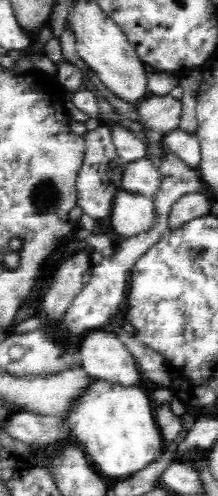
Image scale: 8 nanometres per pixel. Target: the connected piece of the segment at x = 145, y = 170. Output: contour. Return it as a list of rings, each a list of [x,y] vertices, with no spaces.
[[[149,157],[126,164],[122,173],[122,189],[151,198],[157,193],[160,179],[157,163]]]

